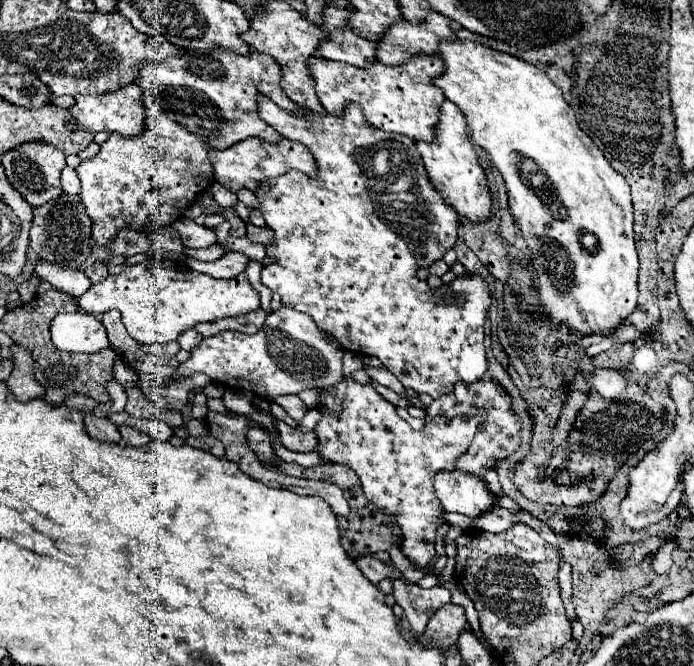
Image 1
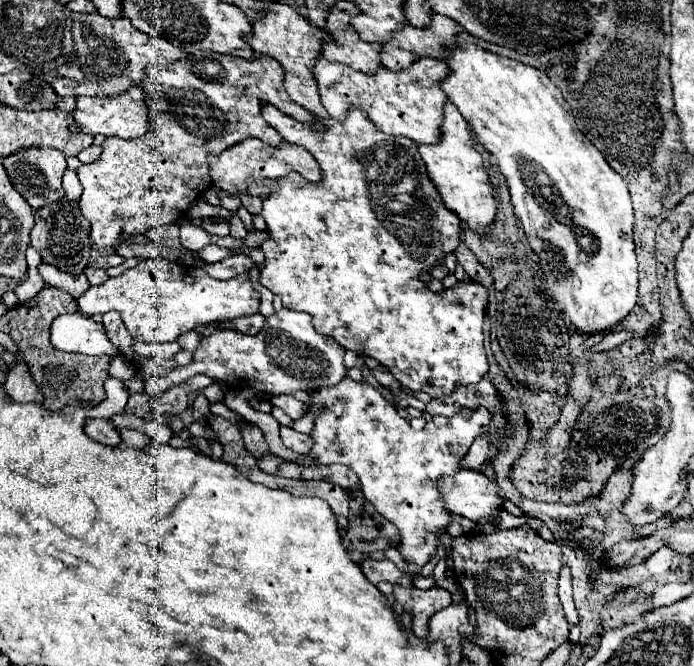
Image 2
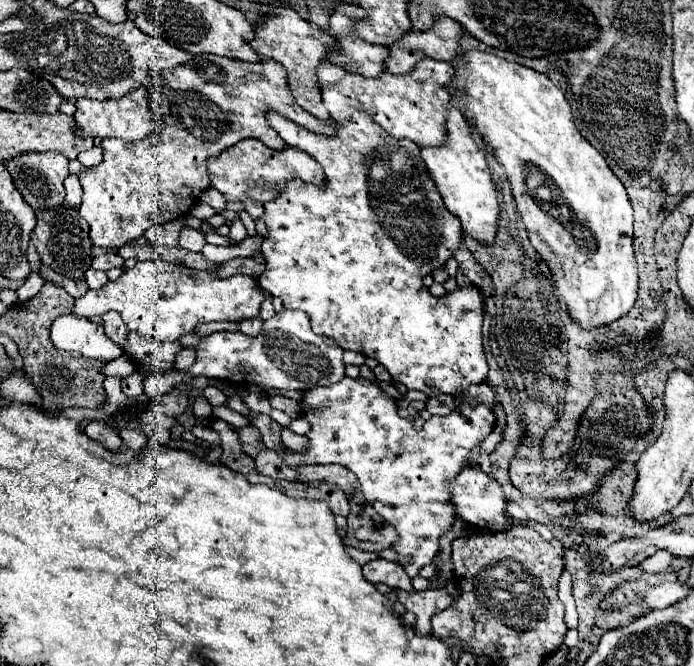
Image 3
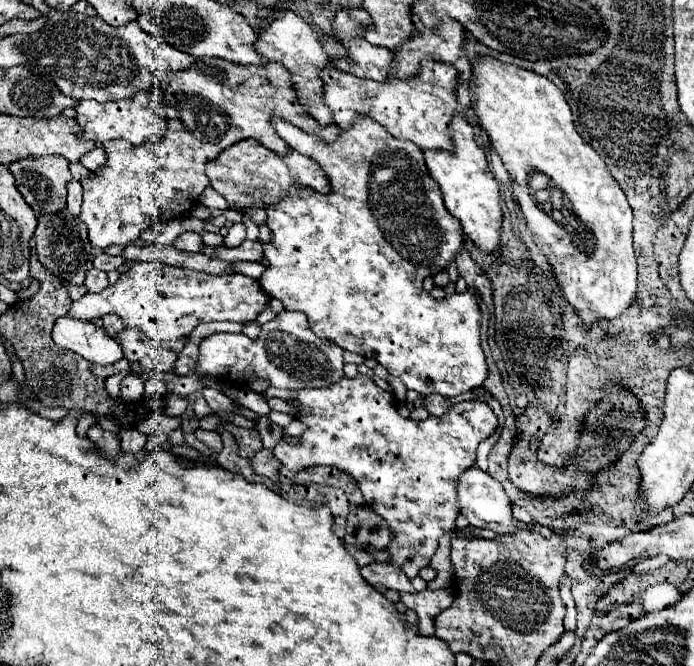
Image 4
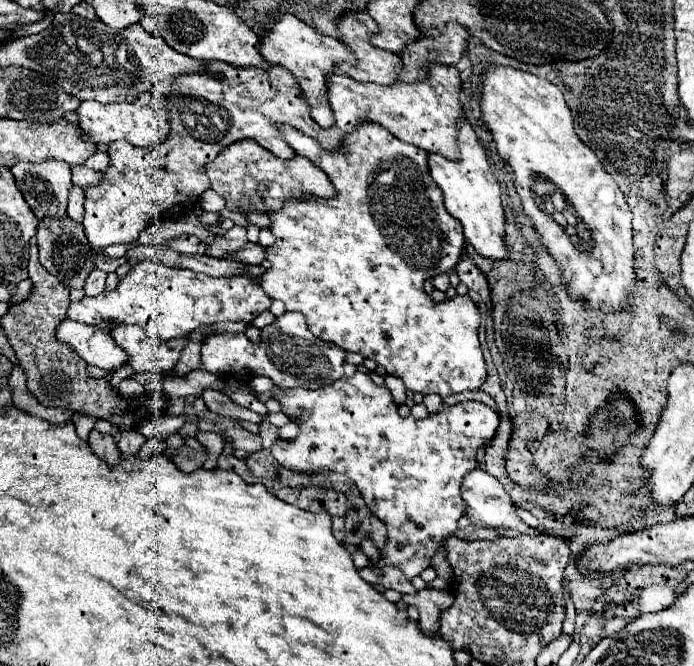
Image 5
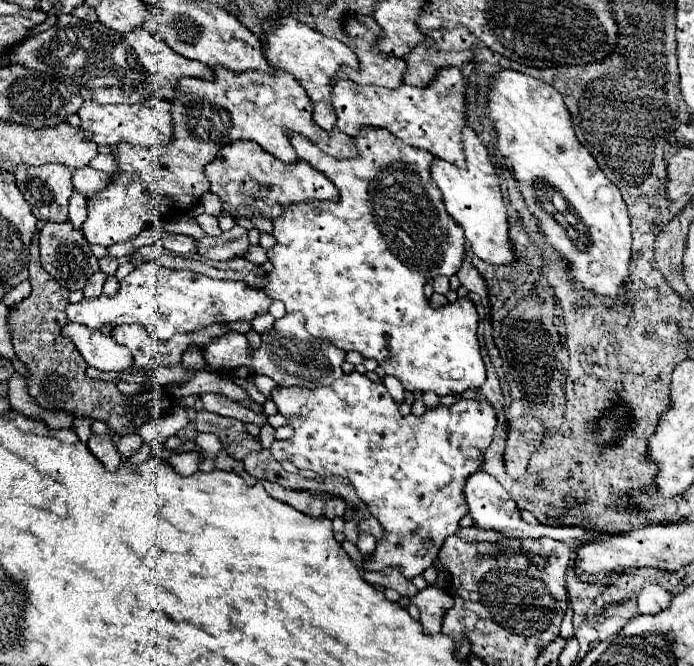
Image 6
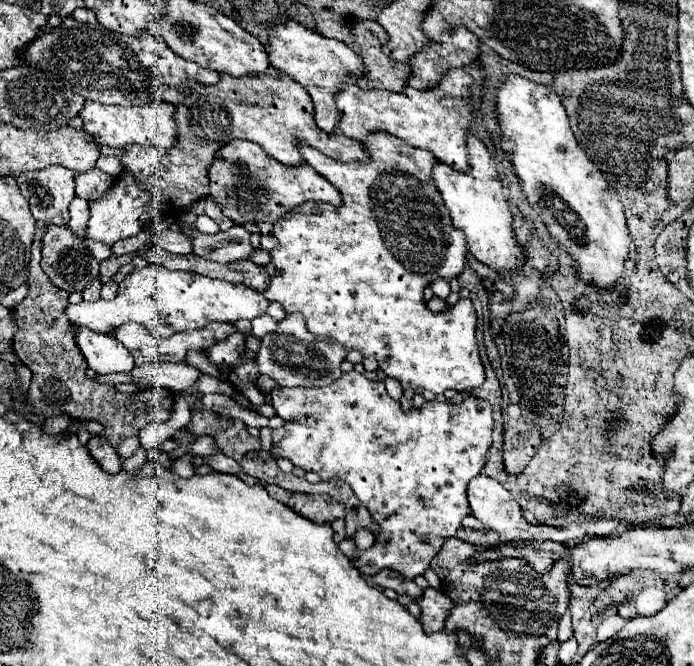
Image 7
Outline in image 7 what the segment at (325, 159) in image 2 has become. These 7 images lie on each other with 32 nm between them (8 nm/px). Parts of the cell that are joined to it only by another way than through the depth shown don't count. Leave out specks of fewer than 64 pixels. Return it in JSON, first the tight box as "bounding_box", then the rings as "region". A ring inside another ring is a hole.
{"bounding_box":[264,132,484,394],"region":[[[374,132],[368,134],[368,142],[364,144],[364,152],[368,152],[368,160],[362,162],[348,162],[348,164],[340,164],[336,160],[328,160],[328,156],[324,156],[322,152],[316,152],[316,148],[308,148],[304,142],[298,142],[300,154],[304,156],[304,160],[316,170],[320,172],[328,182],[332,182],[340,194],[342,194],[342,206],[336,208],[332,204],[324,204],[324,202],[308,202],[302,206],[292,208],[292,212],[286,212],[276,224],[274,224],[274,236],[278,238],[280,246],[276,250],[270,252],[272,256],[272,264],[276,266],[276,274],[270,276],[270,284],[264,290],[264,296],[270,302],[280,302],[284,306],[284,310],[290,312],[302,312],[308,324],[308,330],[316,336],[326,336],[336,340],[340,346],[344,346],[346,350],[358,350],[364,358],[376,358],[380,368],[386,372],[386,376],[392,376],[396,380],[400,380],[400,384],[404,386],[404,390],[432,390],[434,394],[444,394],[446,390],[456,390],[456,392],[464,392],[464,390],[474,390],[478,386],[482,386],[484,382],[484,366],[480,360],[480,352],[478,352],[478,344],[476,344],[476,310],[472,306],[470,300],[460,300],[456,302],[452,308],[446,308],[442,312],[432,312],[426,306],[424,300],[424,288],[434,280],[434,278],[454,278],[462,272],[464,262],[466,262],[466,238],[464,232],[460,232],[458,228],[454,228],[448,210],[444,208],[442,196],[436,190],[436,184],[432,180],[432,166],[438,162],[434,158],[432,152],[428,150],[420,150],[420,148],[412,148],[408,144],[404,144],[400,138],[388,134],[388,132]]]}

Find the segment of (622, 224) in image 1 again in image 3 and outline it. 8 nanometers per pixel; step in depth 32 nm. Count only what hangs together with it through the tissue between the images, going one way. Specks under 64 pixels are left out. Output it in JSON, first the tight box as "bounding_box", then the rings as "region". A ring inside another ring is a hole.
{"bounding_box":[446,50,638,330],"region":[[[480,50],[456,54],[452,68],[454,76],[446,90],[452,94],[458,110],[470,118],[482,142],[506,170],[516,210],[522,216],[534,250],[542,256],[540,266],[552,278],[556,298],[562,300],[568,316],[584,330],[596,330],[620,320],[632,310],[638,290],[638,270],[632,246],[632,204],[622,180],[608,168],[602,154],[592,148],[592,144],[588,144],[588,140],[584,140],[584,136],[576,130],[570,104],[566,102],[562,90],[554,86],[554,82],[542,72]],[[532,180],[536,182],[530,184]],[[548,186],[556,186],[556,190],[560,190],[560,196],[568,202],[568,212],[550,212],[552,192]],[[540,190],[546,190],[546,196],[532,194]],[[584,260],[586,274],[582,270]]]}

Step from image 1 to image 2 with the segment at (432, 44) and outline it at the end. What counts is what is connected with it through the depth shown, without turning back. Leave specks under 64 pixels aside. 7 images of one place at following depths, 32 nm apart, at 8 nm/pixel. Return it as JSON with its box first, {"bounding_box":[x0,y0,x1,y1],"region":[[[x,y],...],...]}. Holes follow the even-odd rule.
{"bounding_box":[380,14,456,70],"region":[[[432,14],[432,22],[424,28],[402,24],[396,32],[392,32],[392,38],[384,42],[380,62],[390,70],[400,70],[422,56],[446,58],[444,46],[456,44],[456,34],[456,22],[440,14]]]}

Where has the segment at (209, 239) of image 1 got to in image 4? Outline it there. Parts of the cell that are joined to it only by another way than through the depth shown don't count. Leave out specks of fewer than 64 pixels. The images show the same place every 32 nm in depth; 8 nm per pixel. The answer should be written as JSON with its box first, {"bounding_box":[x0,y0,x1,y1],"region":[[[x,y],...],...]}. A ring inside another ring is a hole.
{"bounding_box":[174,232,204,252],"region":[[[184,232],[174,242],[174,246],[178,250],[186,250],[186,252],[200,252],[202,246],[204,246],[204,242],[202,242],[202,236],[200,234],[196,234],[196,232]]]}

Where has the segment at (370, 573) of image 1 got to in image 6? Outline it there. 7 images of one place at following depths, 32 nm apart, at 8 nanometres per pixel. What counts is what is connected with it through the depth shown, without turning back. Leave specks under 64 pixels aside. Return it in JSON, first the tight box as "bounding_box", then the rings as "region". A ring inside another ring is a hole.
{"bounding_box":[360,568,418,596],"region":[[[384,568],[380,572],[360,572],[362,578],[372,584],[372,586],[382,586],[382,588],[392,588],[396,592],[400,592],[402,596],[412,596],[418,590],[414,588],[414,584],[410,580],[406,580],[402,576],[400,570],[396,568]]]}

